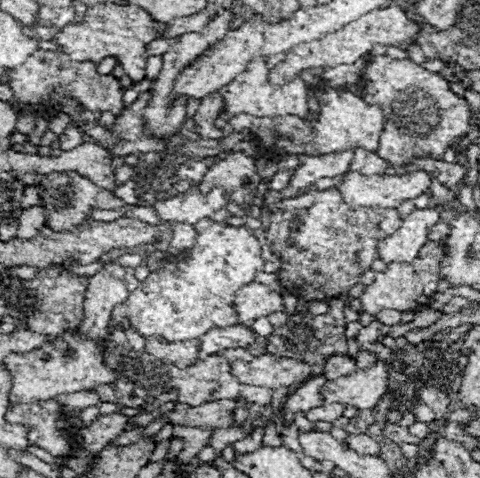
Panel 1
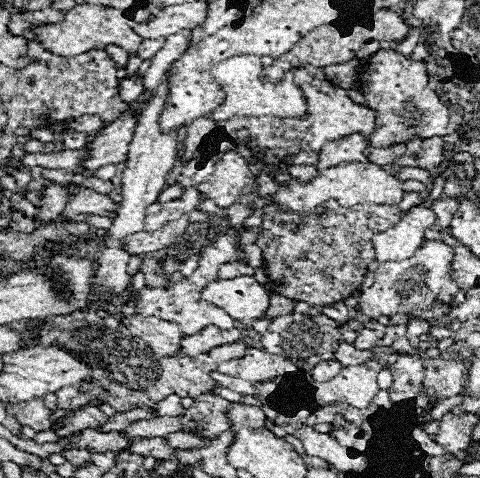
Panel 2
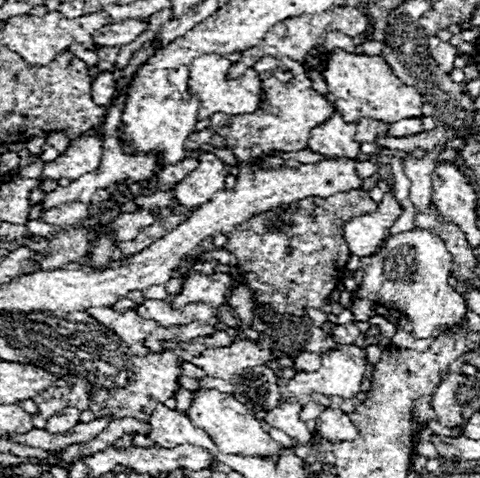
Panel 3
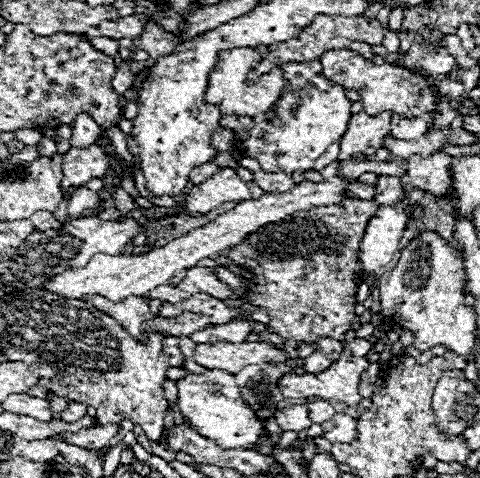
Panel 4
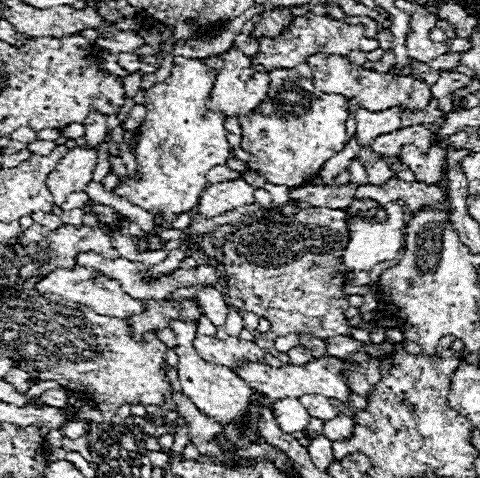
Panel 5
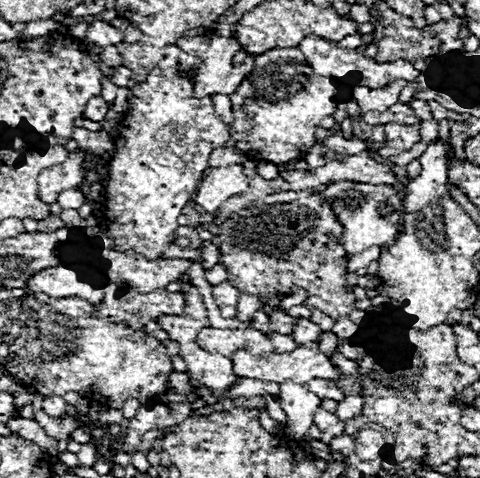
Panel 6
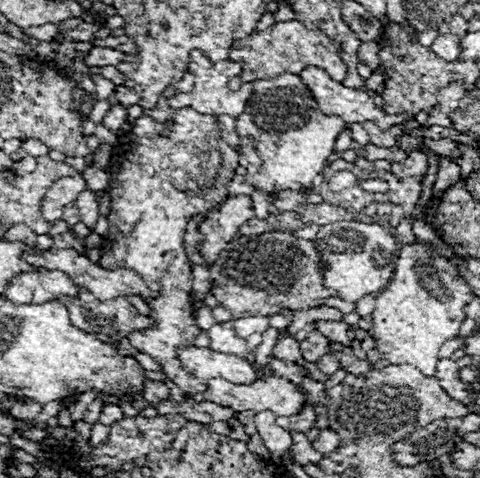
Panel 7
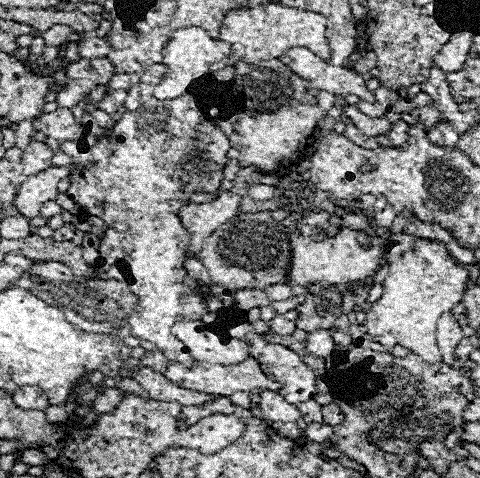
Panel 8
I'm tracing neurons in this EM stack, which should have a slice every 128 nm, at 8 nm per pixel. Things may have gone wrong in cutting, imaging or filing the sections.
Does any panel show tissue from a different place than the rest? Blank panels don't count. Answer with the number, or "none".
none

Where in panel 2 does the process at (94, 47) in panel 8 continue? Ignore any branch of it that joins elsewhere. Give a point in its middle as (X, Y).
(187, 16)

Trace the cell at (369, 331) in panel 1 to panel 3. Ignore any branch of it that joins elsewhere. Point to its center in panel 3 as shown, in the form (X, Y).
(344, 334)

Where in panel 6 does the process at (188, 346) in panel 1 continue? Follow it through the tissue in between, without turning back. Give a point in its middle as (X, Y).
(65, 280)

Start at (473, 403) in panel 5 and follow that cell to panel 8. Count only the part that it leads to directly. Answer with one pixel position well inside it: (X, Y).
(448, 330)

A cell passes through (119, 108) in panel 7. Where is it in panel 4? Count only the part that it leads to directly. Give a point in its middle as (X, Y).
(86, 131)

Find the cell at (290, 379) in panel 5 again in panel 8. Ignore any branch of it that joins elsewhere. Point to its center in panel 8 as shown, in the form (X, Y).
(221, 380)

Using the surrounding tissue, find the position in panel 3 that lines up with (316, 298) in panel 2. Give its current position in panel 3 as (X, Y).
(300, 293)

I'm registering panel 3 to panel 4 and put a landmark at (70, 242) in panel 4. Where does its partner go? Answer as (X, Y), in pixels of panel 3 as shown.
(46, 249)

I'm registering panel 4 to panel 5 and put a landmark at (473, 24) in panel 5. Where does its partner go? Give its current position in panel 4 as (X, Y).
(465, 17)

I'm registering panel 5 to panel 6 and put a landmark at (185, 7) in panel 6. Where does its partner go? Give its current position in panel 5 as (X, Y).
(197, 16)

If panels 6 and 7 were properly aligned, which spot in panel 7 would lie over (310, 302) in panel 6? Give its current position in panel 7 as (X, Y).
(308, 336)

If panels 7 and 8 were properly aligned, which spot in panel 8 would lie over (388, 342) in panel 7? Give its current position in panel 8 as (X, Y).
(390, 318)

